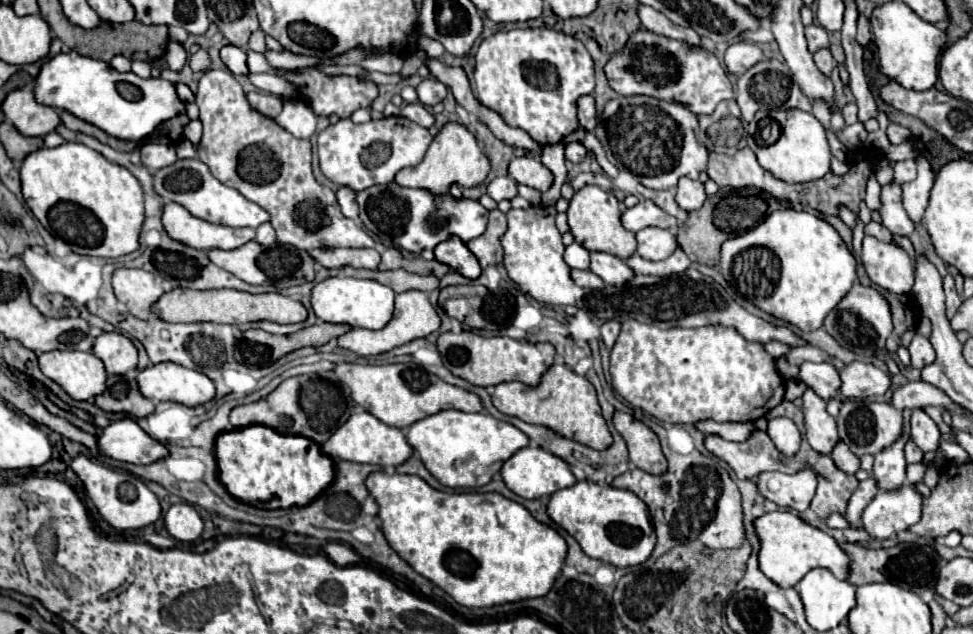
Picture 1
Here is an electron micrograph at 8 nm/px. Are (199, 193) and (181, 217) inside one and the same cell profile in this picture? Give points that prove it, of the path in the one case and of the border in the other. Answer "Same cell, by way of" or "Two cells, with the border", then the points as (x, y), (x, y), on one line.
Two cells, with the border (165, 202), (171, 201), (181, 204), (193, 216), (213, 224), (222, 224), (231, 228), (249, 227), (256, 229)

